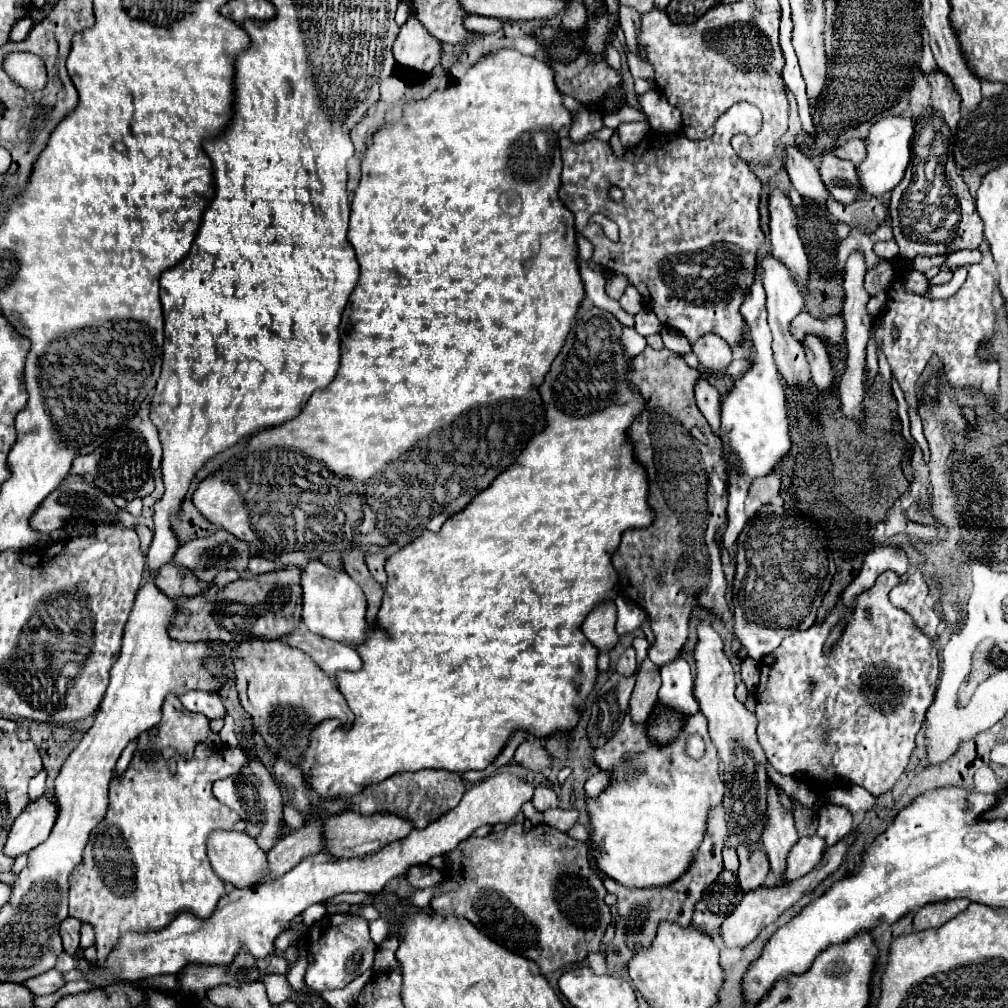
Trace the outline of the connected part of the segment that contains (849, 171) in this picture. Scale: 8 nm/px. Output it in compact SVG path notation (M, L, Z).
M824 154L822 162L820 162L820 178L828 190L828 194L834 200L840 200L844 204L850 204L860 196L858 192L858 180L856 180L856 166L848 160L840 160L832 154Z

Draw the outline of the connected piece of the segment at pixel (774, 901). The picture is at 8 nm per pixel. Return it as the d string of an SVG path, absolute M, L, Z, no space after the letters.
M848 834L846 838L842 838L838 844L834 844L834 846L824 854L824 858L816 864L816 867L810 874L802 876L802 878L799 878L796 882L786 884L784 888L766 888L766 886L760 886L760 888L748 892L748 894L744 896L744 900L738 904L738 908L722 922L722 926L720 926L720 930L718 930L722 942L724 942L728 948L736 948L736 946L738 946L738 948L744 948L744 946L748 946L748 944L760 934L760 930L762 930L764 926L772 924L784 910L788 910L794 902L798 902L806 892L813 891L828 874L832 874L832 872L842 864L842 860L844 860L844 856L846 856L846 850L848 850L848 844L850 844L852 840L854 840L854 834Z

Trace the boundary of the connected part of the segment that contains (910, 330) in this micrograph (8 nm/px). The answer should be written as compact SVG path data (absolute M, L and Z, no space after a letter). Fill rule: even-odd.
M980 264L968 266L968 278L964 286L948 300L926 300L922 296L912 296L904 290L902 268L898 280L888 290L888 302L878 316L876 340L882 344L890 368L902 386L908 406L918 408L918 398L914 394L914 384L926 368L932 354L944 362L946 378L956 388L982 388L982 392L998 392L998 364L978 356L982 344L992 338L996 312L992 308L994 276L986 274ZM892 328L898 328L898 340L892 340Z

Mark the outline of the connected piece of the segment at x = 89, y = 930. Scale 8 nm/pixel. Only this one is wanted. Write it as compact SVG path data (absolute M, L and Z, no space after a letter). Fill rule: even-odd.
M82 923L80 933L80 947L76 956L78 956L78 958L84 958L84 956L82 956L82 952L84 952L87 947L95 943L95 934L92 926L87 923Z

